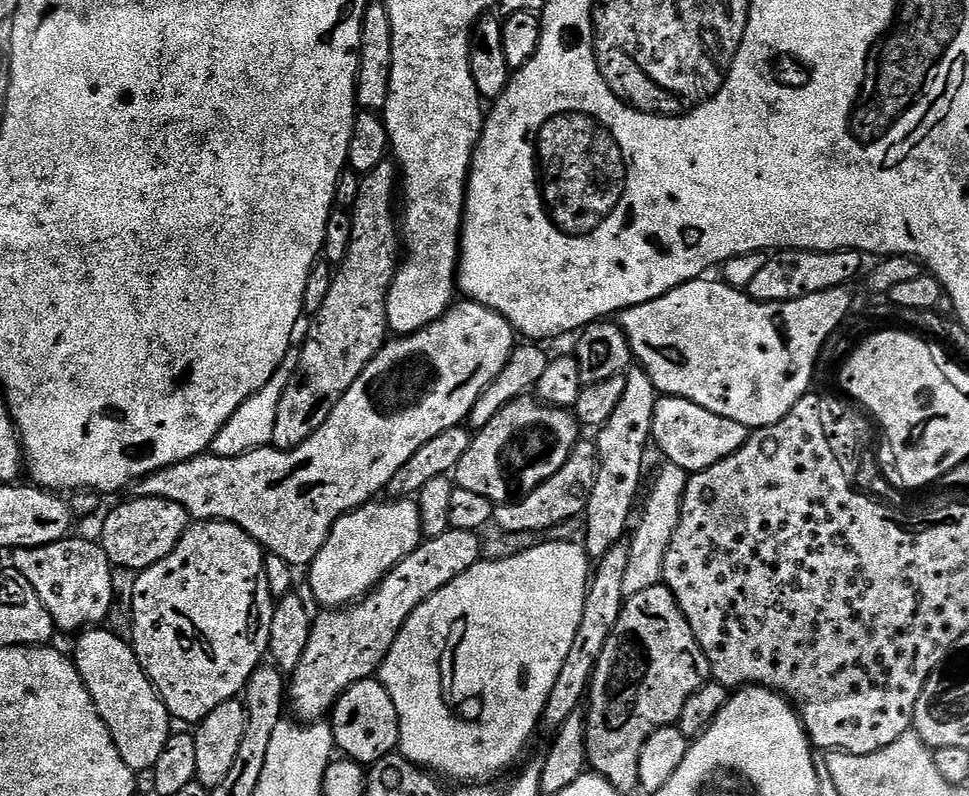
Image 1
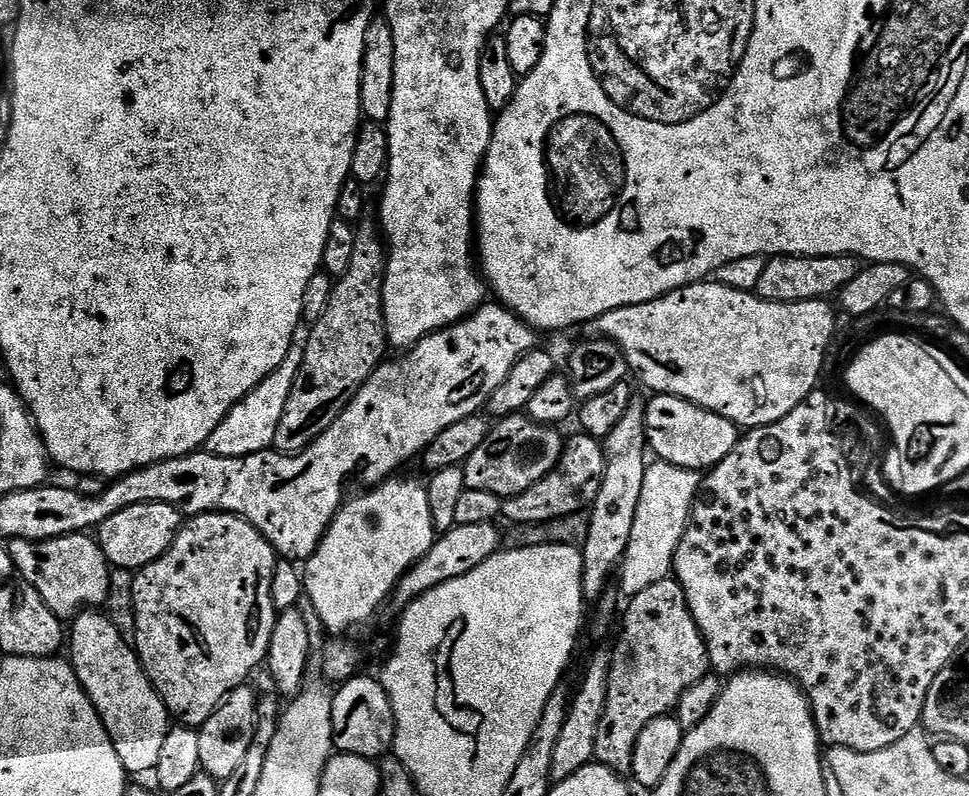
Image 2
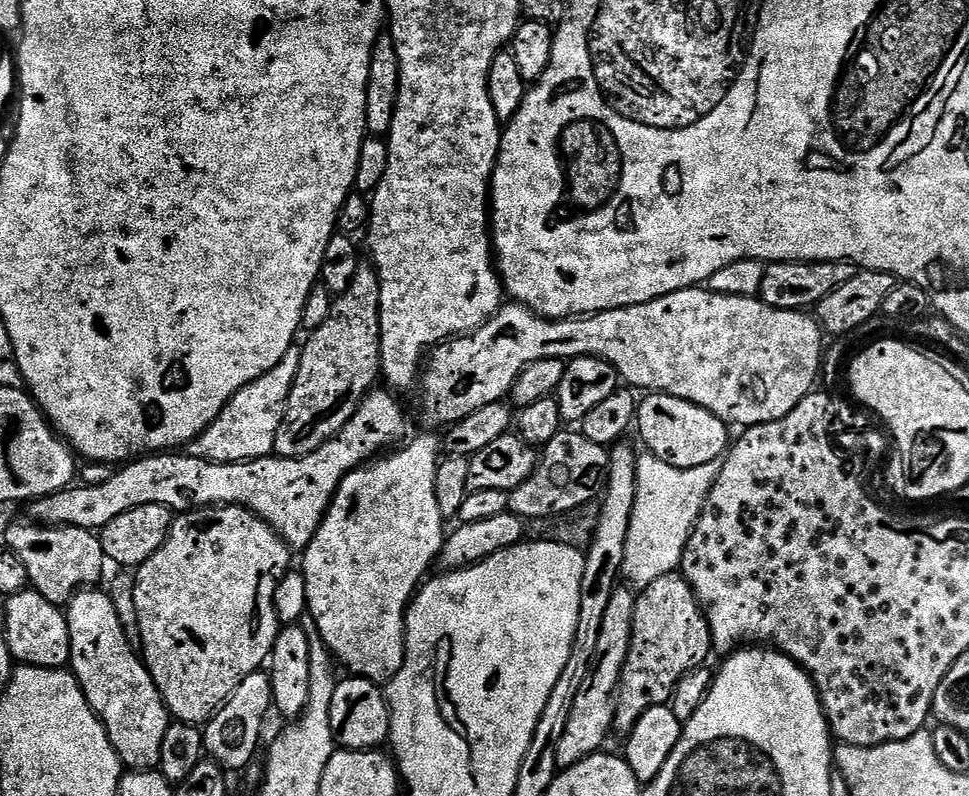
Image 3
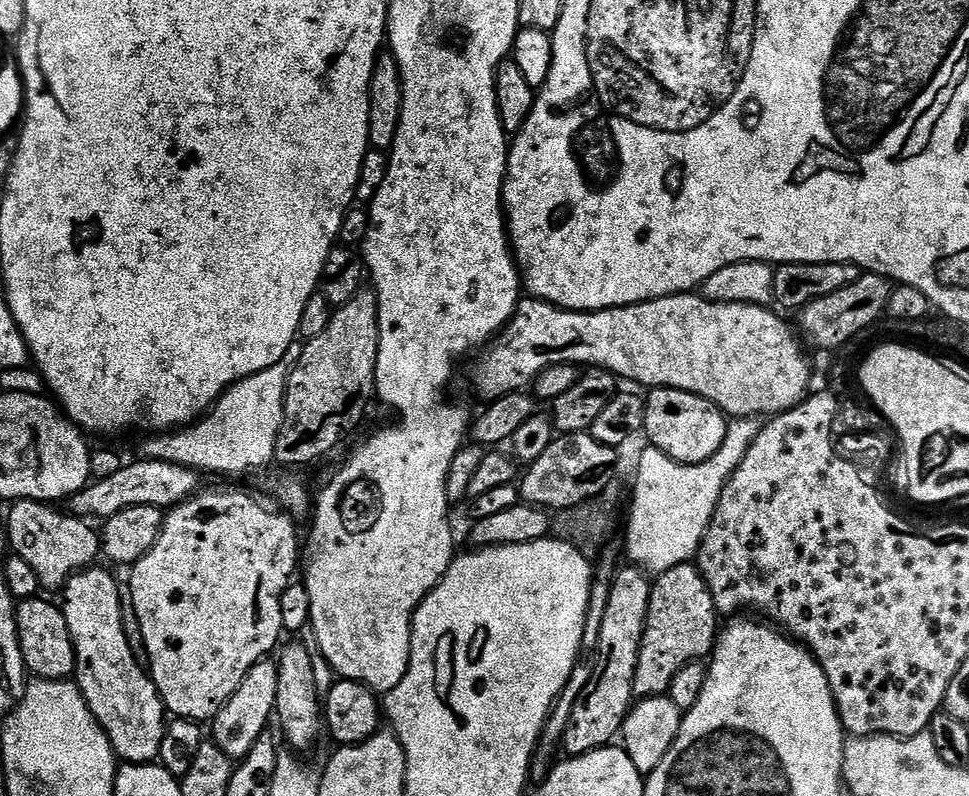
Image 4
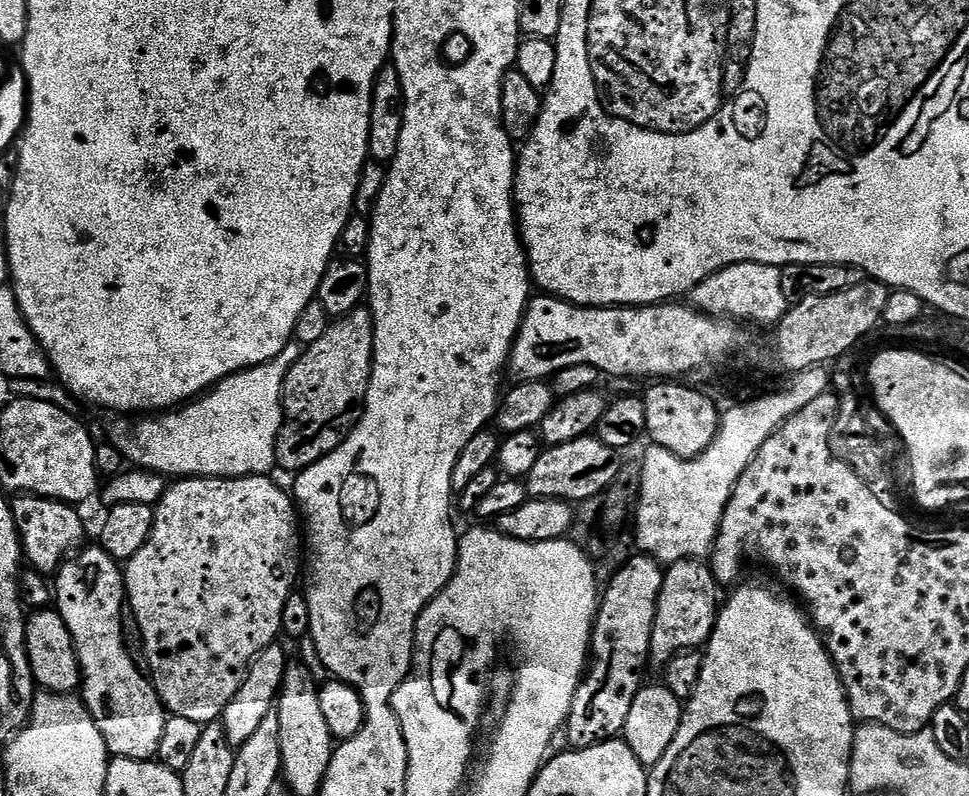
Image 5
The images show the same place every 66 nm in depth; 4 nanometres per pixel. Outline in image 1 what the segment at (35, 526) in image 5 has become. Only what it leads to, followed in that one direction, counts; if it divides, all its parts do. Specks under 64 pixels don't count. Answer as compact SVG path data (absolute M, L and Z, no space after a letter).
M65 538L37 548L17 548L11 553L11 567L20 572L42 598L42 606L50 610L61 633L79 634L103 625L108 619L114 598L112 569L104 549L95 539L72 540Z

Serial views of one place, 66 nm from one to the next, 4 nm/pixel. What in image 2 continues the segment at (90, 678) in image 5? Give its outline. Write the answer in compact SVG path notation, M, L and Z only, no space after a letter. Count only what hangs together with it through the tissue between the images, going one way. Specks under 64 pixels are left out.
M100 610L82 612L71 621L70 648L71 644L72 669L100 715L106 734L110 734L110 742L114 742L122 766L129 774L155 773L162 742L166 742L166 734L170 731L170 717L156 687L140 665L135 647L118 634L118 626Z

